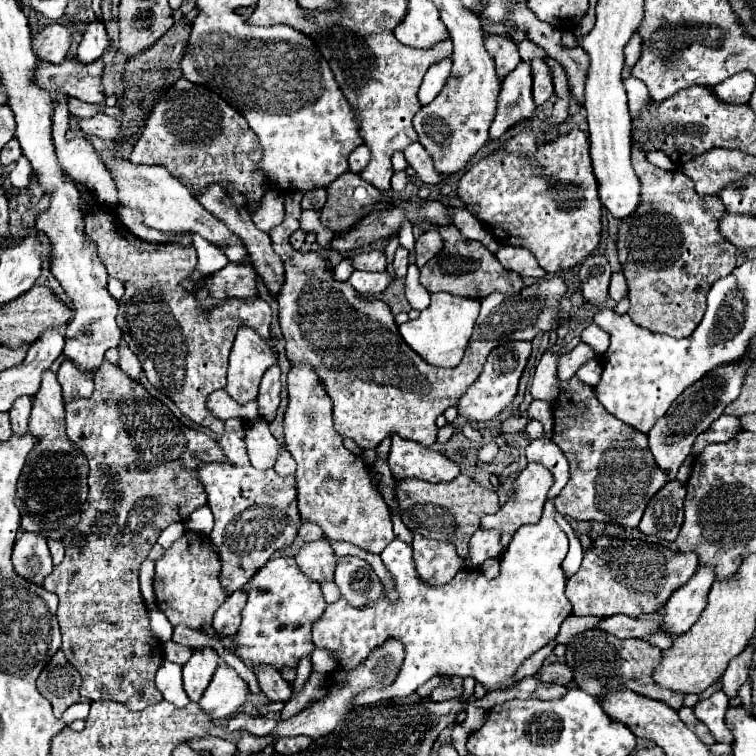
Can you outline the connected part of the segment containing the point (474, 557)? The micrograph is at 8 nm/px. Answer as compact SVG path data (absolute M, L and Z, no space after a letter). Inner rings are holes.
M478 528L470 540L470 556L468 560L472 562L472 568L480 568L484 560L488 558L500 558L504 552L500 544L500 534L498 530L484 530Z

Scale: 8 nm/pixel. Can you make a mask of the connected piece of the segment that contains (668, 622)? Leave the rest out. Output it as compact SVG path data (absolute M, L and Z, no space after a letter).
M700 566L694 578L672 594L672 598L664 606L664 616L660 620L660 628L668 636L680 636L692 628L706 606L712 582L714 572L706 566Z

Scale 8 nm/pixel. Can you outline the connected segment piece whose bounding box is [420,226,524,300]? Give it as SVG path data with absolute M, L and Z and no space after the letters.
M440 226L438 230L444 238L444 250L420 270L420 282L428 292L448 292L454 296L482 300L492 292L518 292L524 288L522 278L516 272L502 268L498 258L484 244L466 240L456 226Z

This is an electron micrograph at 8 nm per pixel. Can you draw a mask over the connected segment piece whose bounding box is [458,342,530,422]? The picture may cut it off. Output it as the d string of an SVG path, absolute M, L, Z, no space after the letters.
M510 342L504 346L498 346L490 352L484 370L480 374L480 378L468 388L468 392L460 398L458 402L458 414L470 418L470 420L480 420L486 422L490 418L494 418L500 410L504 410L516 396L516 388L518 388L518 380L522 376L522 370L528 362L530 356L530 342Z

